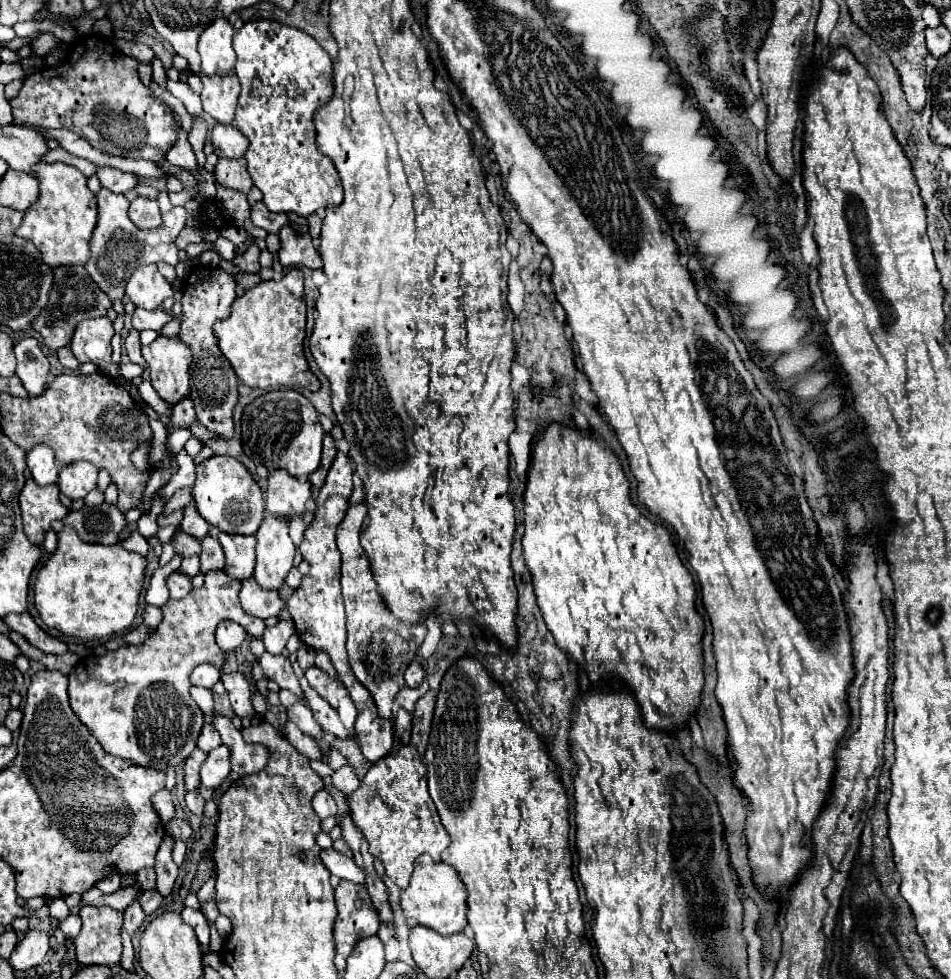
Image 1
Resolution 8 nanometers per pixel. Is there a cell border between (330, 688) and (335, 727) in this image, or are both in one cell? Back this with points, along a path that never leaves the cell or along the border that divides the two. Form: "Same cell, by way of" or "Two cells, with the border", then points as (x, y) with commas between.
Two cells, with the border (304, 678), (314, 689), (314, 692), (318, 693), (318, 696), (323, 697), (331, 707), (336, 708)

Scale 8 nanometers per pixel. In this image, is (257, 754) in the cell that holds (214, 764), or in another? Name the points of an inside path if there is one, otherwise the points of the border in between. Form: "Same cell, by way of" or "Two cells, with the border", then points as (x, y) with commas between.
Two cells, with the border (216, 788), (222, 782), (224, 782), (224, 780), (229, 776), (231, 770), (229, 748), (225, 747), (225, 745), (222, 744)

